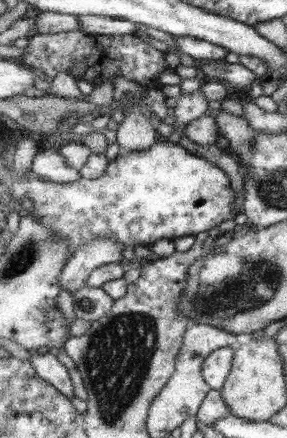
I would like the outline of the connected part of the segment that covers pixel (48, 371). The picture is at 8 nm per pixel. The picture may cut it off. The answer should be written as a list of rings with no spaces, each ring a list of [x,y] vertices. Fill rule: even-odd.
[[[34,353],[29,357],[29,361],[35,366],[39,377],[46,379],[50,385],[54,385],[60,393],[66,394],[68,397],[76,397],[68,370],[56,356],[50,353]]]

